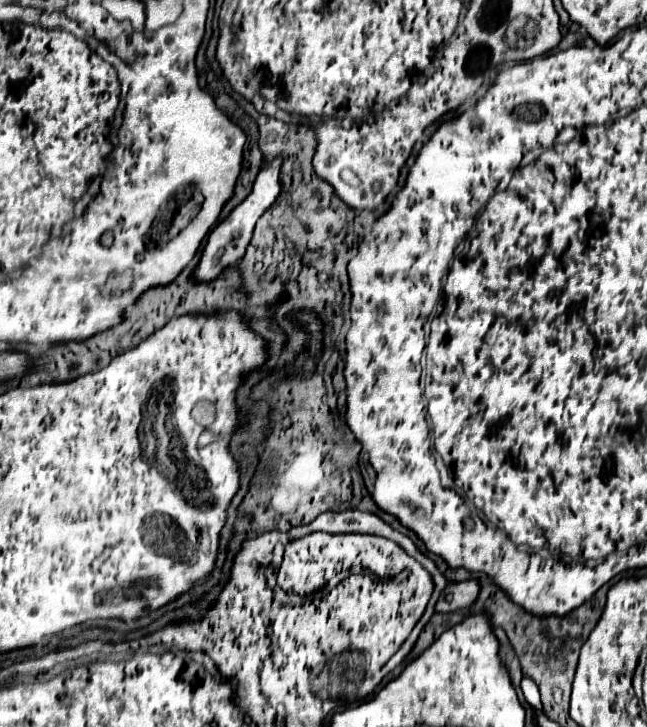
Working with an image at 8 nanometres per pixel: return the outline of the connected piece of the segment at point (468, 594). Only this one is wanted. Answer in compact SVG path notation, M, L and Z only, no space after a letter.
M464 581L464 583L450 583L442 591L442 595L436 601L436 613L452 613L458 609L466 609L472 605L472 601L478 595L478 583L476 581Z

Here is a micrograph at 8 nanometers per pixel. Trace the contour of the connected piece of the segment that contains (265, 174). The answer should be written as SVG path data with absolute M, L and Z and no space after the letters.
M276 157L272 161L268 161L260 173L258 173L258 179L254 183L254 189L252 193L210 233L210 241L204 249L204 255L202 255L202 261L200 265L196 267L196 273L194 277L198 281L212 281L214 277L218 277L222 273L222 269L238 259L244 257L244 251L252 239L252 231L254 231L254 225L256 221L264 215L264 211L278 199L280 195L280 189L282 189L282 181L280 181L280 167L282 167L282 157Z

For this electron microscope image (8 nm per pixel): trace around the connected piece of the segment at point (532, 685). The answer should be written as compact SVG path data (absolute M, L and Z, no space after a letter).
M524 676L522 678L520 687L527 703L537 711L542 711L543 709L540 706L543 705L541 702L539 689L536 683L531 678Z

